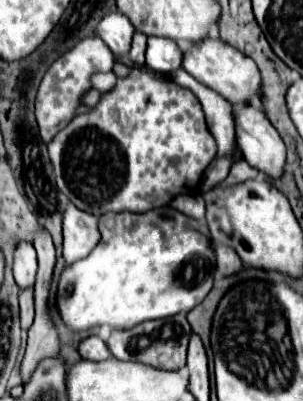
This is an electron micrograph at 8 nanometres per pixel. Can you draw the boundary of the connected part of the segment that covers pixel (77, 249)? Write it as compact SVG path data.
M72 203L64 213L64 259L72 265L78 259L84 259L100 241L98 217L86 211L80 211Z

